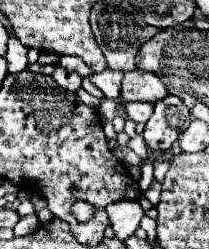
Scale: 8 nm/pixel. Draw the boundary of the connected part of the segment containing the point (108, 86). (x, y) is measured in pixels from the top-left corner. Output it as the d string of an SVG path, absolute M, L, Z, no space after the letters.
M103 70L103 72L99 72L99 74L93 74L89 80L105 94L105 98L119 100L119 96L121 96L121 80L123 80L123 74L115 72L115 70Z

